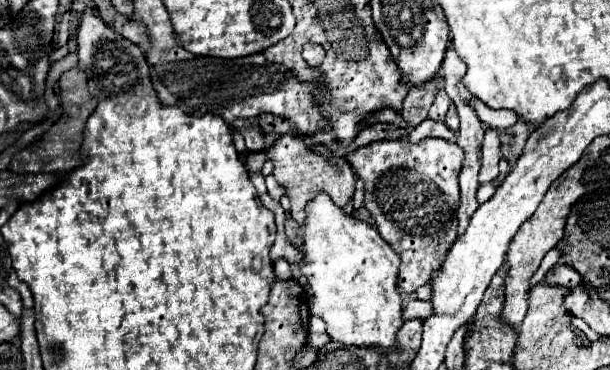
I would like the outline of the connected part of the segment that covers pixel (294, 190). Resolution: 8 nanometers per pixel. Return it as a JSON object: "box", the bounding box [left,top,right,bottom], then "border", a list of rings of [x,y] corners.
{"box":[263,137,355,225],"border":[[[281,137],[273,149],[263,151],[267,157],[275,161],[273,175],[275,179],[285,185],[287,197],[291,199],[291,217],[301,225],[305,223],[305,205],[315,199],[319,193],[327,193],[337,207],[345,207],[353,195],[355,195],[355,173],[351,165],[343,157],[331,157],[327,159],[321,153],[309,151],[301,137]]]}

